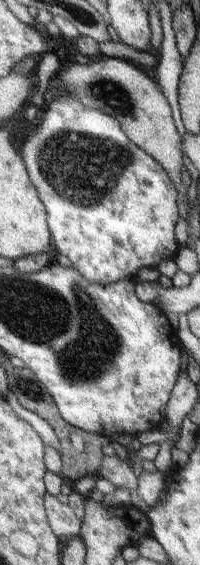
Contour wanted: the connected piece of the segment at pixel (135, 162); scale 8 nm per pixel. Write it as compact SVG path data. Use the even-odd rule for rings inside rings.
M60 93L58 97L48 106L47 110L40 114L33 126L33 130L26 133L22 144L20 144L20 153L23 154L24 164L28 162L26 164L28 172L32 172L32 180L36 180L36 188L40 188L40 196L44 196L44 204L50 204L48 206L48 225L52 228L52 238L56 236L54 238L56 240L55 254L65 254L72 262L70 267L74 267L76 271L82 273L88 281L98 284L118 282L128 276L134 277L144 267L156 268L160 261L166 258L175 258L178 246L176 246L176 240L174 240L174 226L176 226L178 216L180 216L178 206L176 206L178 204L178 194L176 194L174 182L168 176L163 165L134 144L127 133L124 132L122 124L114 117L85 108L69 93Z

